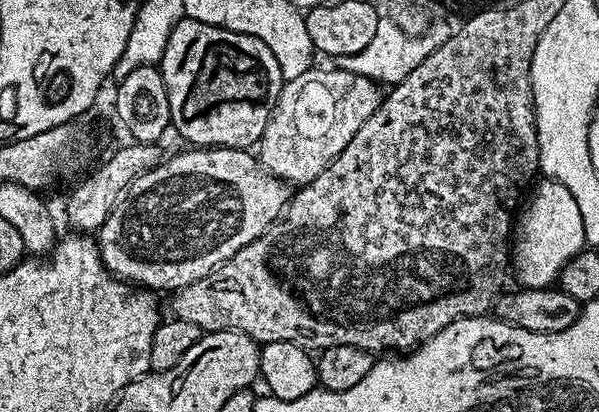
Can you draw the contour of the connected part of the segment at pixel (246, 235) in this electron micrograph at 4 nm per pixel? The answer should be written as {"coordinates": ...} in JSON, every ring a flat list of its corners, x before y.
{"coordinates":[[194,147,189,152,181,152,178,156,162,159,161,163,147,170,141,176,136,176,129,184,124,196,117,201,117,205,111,210,111,214,105,219,105,225,99,229,99,247,101,249,101,261,105,263,105,269,113,273,119,280,124,280,134,286,148,288,150,290,176,290,186,288,191,282,206,276,213,268,219,267,227,258,231,258,243,246,255,242,269,227,273,221,285,211,285,205,289,203,291,195,286,181,278,180,266,172,260,159,252,151,244,148,199,148]]}

